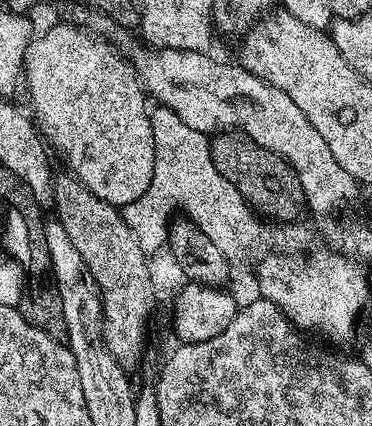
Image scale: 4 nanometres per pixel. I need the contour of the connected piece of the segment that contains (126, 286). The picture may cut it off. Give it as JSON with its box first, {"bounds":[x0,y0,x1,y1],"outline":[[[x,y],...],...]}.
{"bounds":[53,172,154,368],"outline":[[[69,172],[55,173],[53,206],[58,213],[55,214],[57,222],[64,224],[64,232],[68,232],[84,264],[88,264],[88,272],[92,272],[92,280],[96,280],[102,293],[104,344],[121,366],[133,368],[146,350],[146,325],[154,310],[154,278],[146,263],[147,251],[138,243],[132,228],[128,228],[121,209],[88,192]]]}

